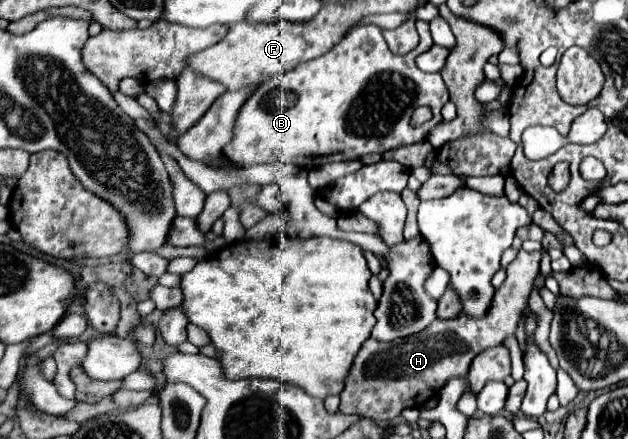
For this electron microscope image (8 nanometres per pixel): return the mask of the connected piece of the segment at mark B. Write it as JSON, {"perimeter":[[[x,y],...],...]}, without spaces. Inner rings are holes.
{"perimeter":[[[417,20],[415,28],[421,36],[421,42],[405,56],[397,56],[387,48],[379,26],[365,24],[353,28],[325,56],[299,64],[297,68],[263,82],[243,104],[235,122],[235,136],[223,148],[225,156],[241,168],[265,162],[289,162],[305,168],[305,158],[345,154],[349,160],[359,160],[365,154],[383,154],[387,150],[423,140],[429,130],[441,122],[441,108],[449,100],[449,92],[439,74],[429,74],[417,68],[415,58],[433,46],[433,38],[427,22]],[[419,106],[429,106],[433,118],[421,126],[411,126],[413,110]]]}

